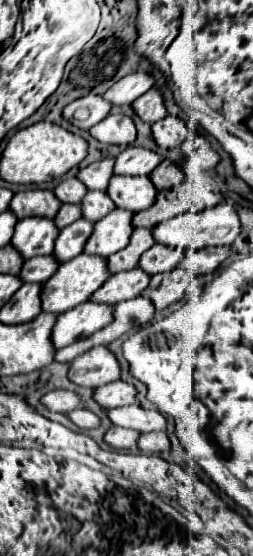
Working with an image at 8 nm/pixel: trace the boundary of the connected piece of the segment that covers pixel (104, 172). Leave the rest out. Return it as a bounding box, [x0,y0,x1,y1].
[76,159,114,191]

